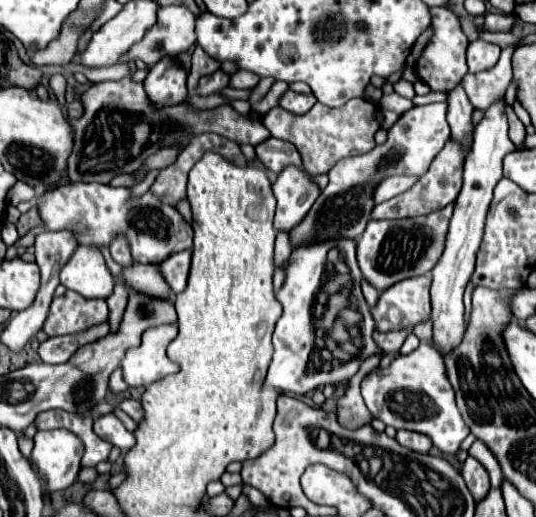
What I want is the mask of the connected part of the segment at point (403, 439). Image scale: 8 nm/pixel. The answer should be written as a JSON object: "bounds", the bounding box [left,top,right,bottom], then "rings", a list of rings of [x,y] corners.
{"bounds":[396,429,432,453],"rings":[[[404,429],[396,433],[396,441],[416,453],[428,453],[432,447],[432,441],[428,441],[428,437],[420,437],[420,433],[408,433]]]}

